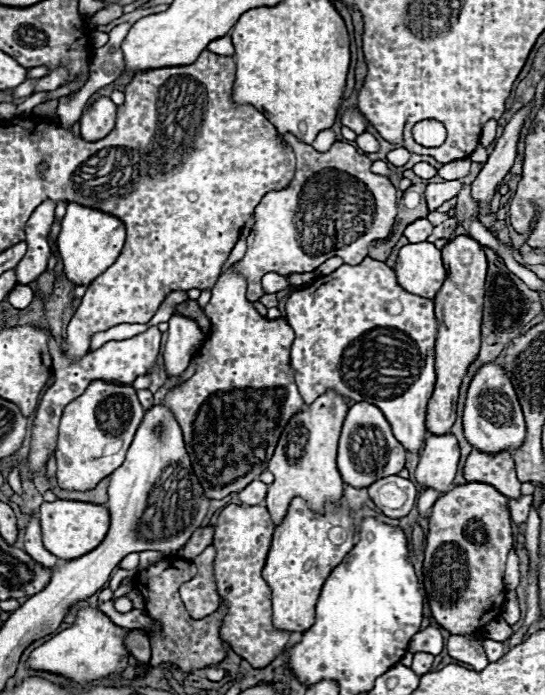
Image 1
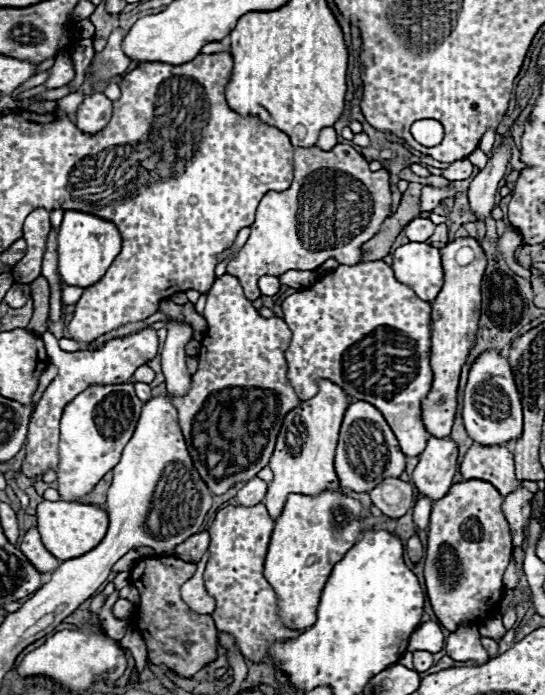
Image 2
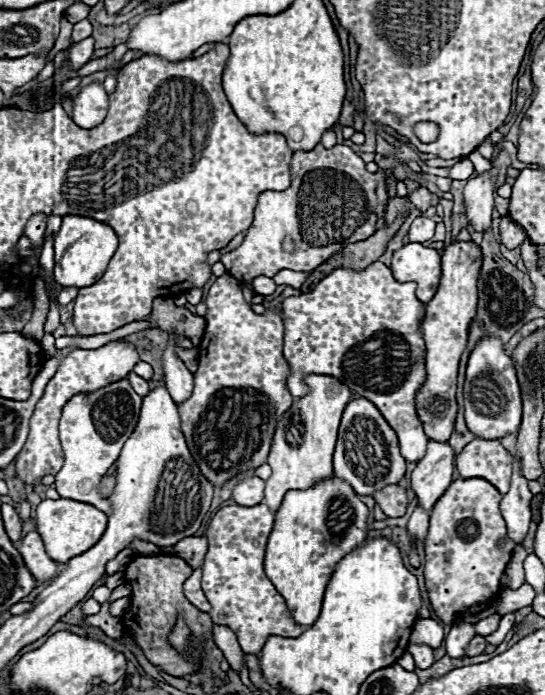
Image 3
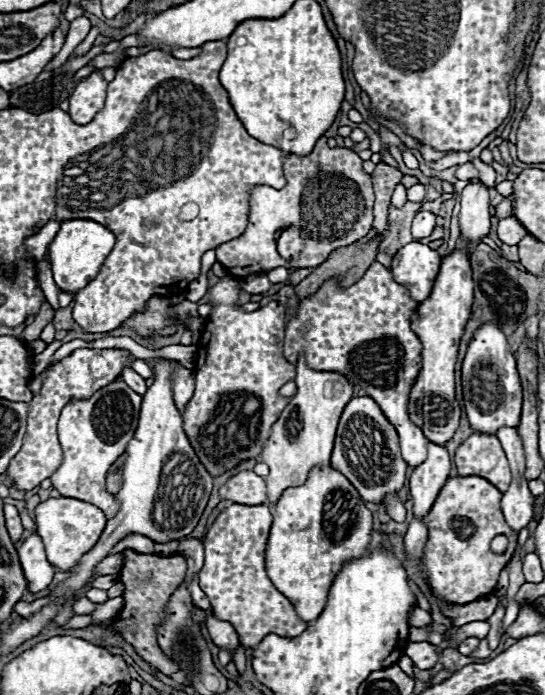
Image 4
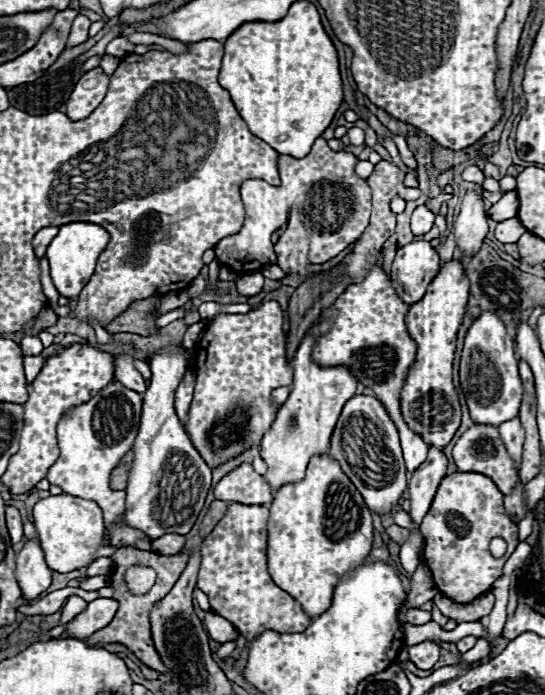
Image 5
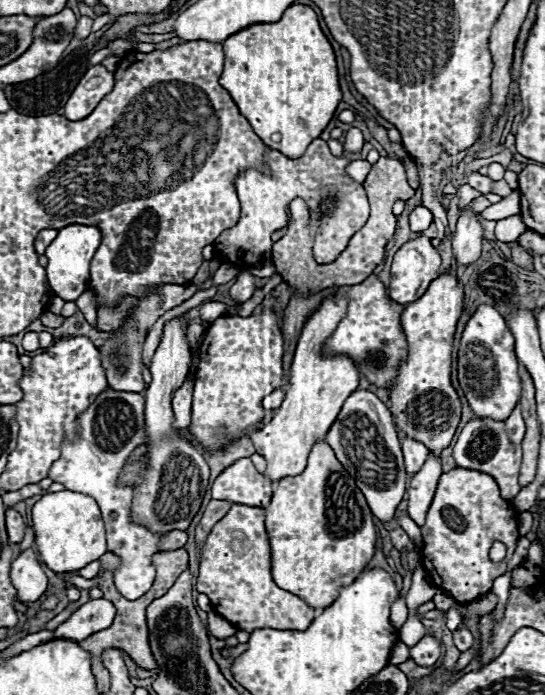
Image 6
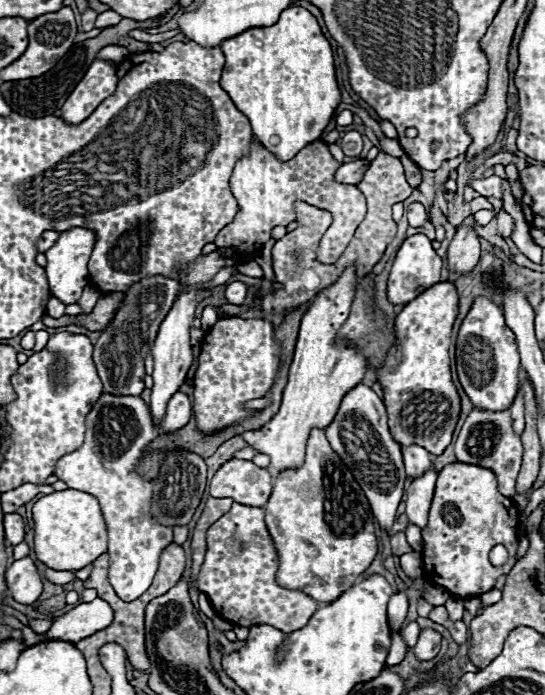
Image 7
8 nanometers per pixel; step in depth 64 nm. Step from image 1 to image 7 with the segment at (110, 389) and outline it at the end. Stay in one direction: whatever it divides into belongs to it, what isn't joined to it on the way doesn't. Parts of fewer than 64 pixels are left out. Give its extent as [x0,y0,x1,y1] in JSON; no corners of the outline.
[54,394,172,602]

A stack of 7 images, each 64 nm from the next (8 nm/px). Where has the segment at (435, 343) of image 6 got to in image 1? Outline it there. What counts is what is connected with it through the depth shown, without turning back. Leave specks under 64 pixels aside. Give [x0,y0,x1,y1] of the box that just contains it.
[426,236,486,434]

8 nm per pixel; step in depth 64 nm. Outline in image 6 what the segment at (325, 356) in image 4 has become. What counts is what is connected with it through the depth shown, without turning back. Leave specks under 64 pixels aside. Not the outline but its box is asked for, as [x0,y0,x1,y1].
[324,274,430,474]

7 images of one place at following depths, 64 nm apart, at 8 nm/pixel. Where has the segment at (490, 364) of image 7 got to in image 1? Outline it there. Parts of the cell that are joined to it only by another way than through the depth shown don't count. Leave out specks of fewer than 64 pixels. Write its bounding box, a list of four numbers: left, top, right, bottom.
[464,362,526,452]

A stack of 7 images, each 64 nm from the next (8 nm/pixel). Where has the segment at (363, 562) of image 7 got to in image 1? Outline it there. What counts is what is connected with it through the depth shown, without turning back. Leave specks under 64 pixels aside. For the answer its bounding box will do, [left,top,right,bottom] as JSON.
[264,498,354,632]

